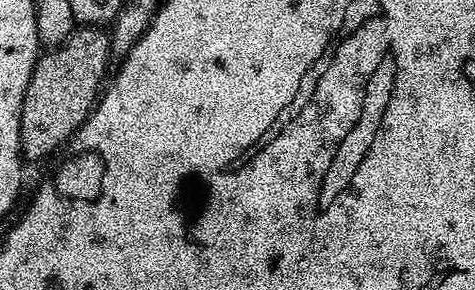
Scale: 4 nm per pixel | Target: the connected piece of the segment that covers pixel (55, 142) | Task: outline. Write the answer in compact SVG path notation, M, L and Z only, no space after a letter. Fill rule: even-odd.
M76 28L61 46L45 49L36 59L20 109L20 152L25 159L54 153L56 146L65 145L79 130L102 93L111 54L112 39L107 29Z

